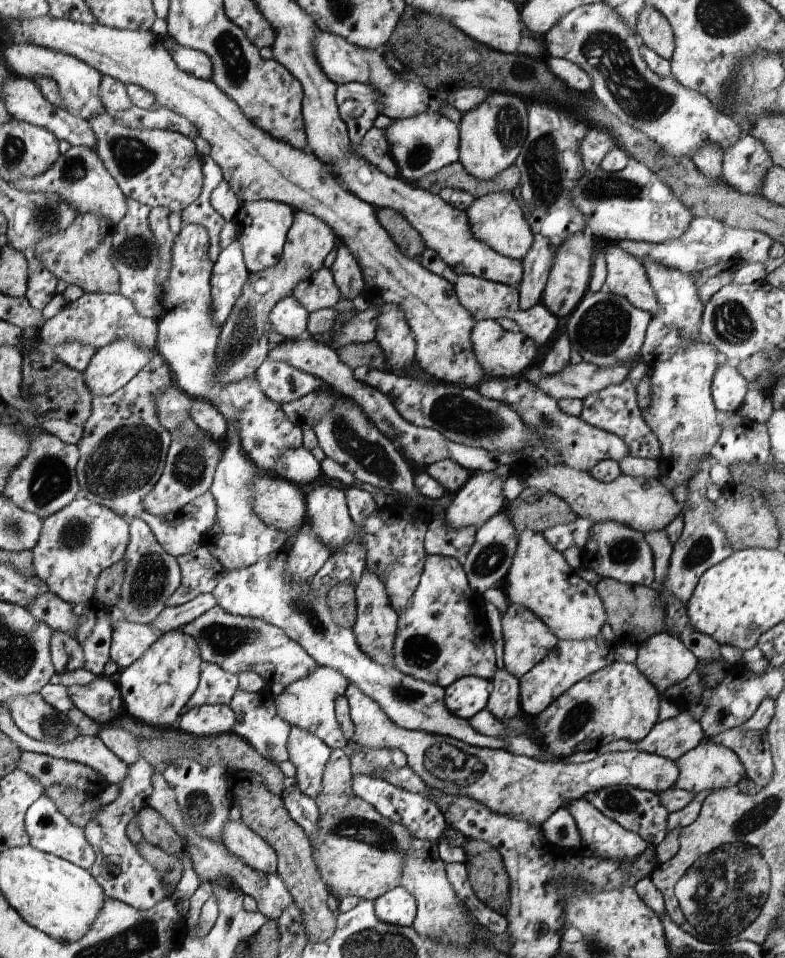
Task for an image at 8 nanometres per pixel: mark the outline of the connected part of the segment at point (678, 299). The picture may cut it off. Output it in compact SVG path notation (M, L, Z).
M646 260L643 265L658 304L662 308L662 312L658 316L651 318L639 360L652 370L660 362L670 360L678 352L678 348L684 348L684 344L703 342L704 337L700 328L705 305L696 290L694 273L682 274L680 270L666 268L666 266L662 266L658 262L650 262L650 260Z

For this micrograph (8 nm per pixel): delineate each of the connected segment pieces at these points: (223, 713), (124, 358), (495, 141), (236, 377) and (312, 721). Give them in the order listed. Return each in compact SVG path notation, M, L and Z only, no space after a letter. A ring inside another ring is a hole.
M204 705L184 712L177 728L192 736L218 736L231 733L235 723L236 715L229 705Z
M114 340L95 352L85 375L93 396L110 396L125 386L154 358L156 349L144 350L134 340Z
M493 92L492 98L488 96L486 102L472 108L472 112L462 115L458 125L460 130L459 162L470 176L474 176L478 180L496 178L500 172L508 169L508 166L516 160L518 154L521 154L520 148L526 141L526 128L529 125L530 114L526 114L526 104L524 104L524 100L520 96L504 92Z
M294 209L294 221L287 233L282 252L281 270L275 268L251 274L250 280L243 288L235 309L224 322L220 332L219 349L216 350L216 376L220 386L230 382L240 382L246 376L252 376L267 361L272 346L268 342L268 332L272 327L270 315L280 298L293 296L293 290L300 280L310 278L324 267L324 260L338 245L335 231L326 222L316 218L310 212Z
M318 666L314 672L292 682L284 687L280 694L277 694L276 710L292 727L300 728L308 734L314 734L330 749L346 749L348 741L336 718L334 702L336 702L336 698L346 694L348 684L340 672L326 666Z

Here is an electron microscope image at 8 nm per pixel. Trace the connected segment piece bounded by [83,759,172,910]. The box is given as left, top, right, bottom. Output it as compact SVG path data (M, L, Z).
M140 759L128 766L128 774L118 783L120 793L111 804L103 806L100 814L84 828L84 833L96 852L96 864L90 868L96 882L103 886L106 897L120 900L136 910L152 909L160 900L170 897L171 890L164 887L159 868L150 863L139 852L138 846L132 844L126 836L128 820L136 817L148 803L153 792L152 766L146 760Z

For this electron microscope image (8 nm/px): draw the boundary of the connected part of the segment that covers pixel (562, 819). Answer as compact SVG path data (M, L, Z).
M566 807L556 810L542 824L542 830L547 842L559 849L562 857L567 858L569 855L581 851L582 836L578 824Z

